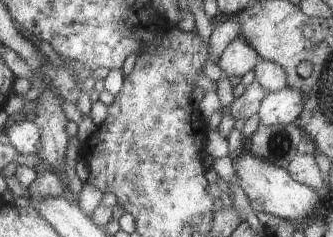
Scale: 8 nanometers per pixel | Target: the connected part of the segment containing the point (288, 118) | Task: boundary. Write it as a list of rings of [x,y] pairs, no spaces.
[[[286,86],[282,91],[268,94],[259,111],[260,125],[294,124],[305,111],[305,96]]]

